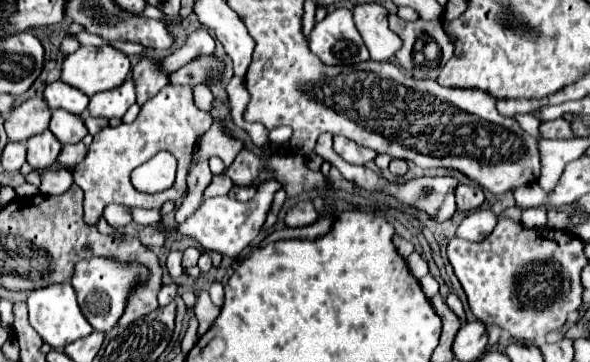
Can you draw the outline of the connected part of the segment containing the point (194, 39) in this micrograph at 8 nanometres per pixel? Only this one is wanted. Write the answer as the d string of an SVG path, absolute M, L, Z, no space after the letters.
M199 27L197 31L193 31L189 35L189 39L183 47L175 49L173 53L169 53L165 59L161 59L157 63L161 63L161 67L165 67L165 71L175 73L185 63L191 63L193 59L199 59L199 57L207 57L211 53L213 53L213 39L207 29Z

